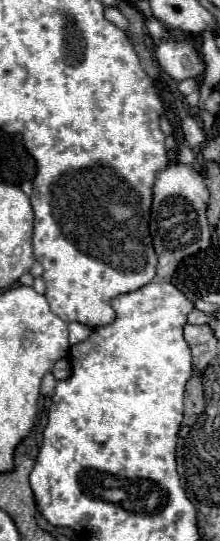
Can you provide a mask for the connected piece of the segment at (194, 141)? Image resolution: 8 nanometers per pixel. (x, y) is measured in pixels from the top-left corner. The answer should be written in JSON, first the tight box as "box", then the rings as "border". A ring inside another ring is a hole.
{"box":[182,117,204,149],"border":[[[184,117],[182,121],[182,129],[184,129],[184,137],[186,137],[186,143],[192,147],[192,149],[198,149],[204,141],[204,133],[202,129],[198,127],[198,123],[194,121],[194,117]]]}

